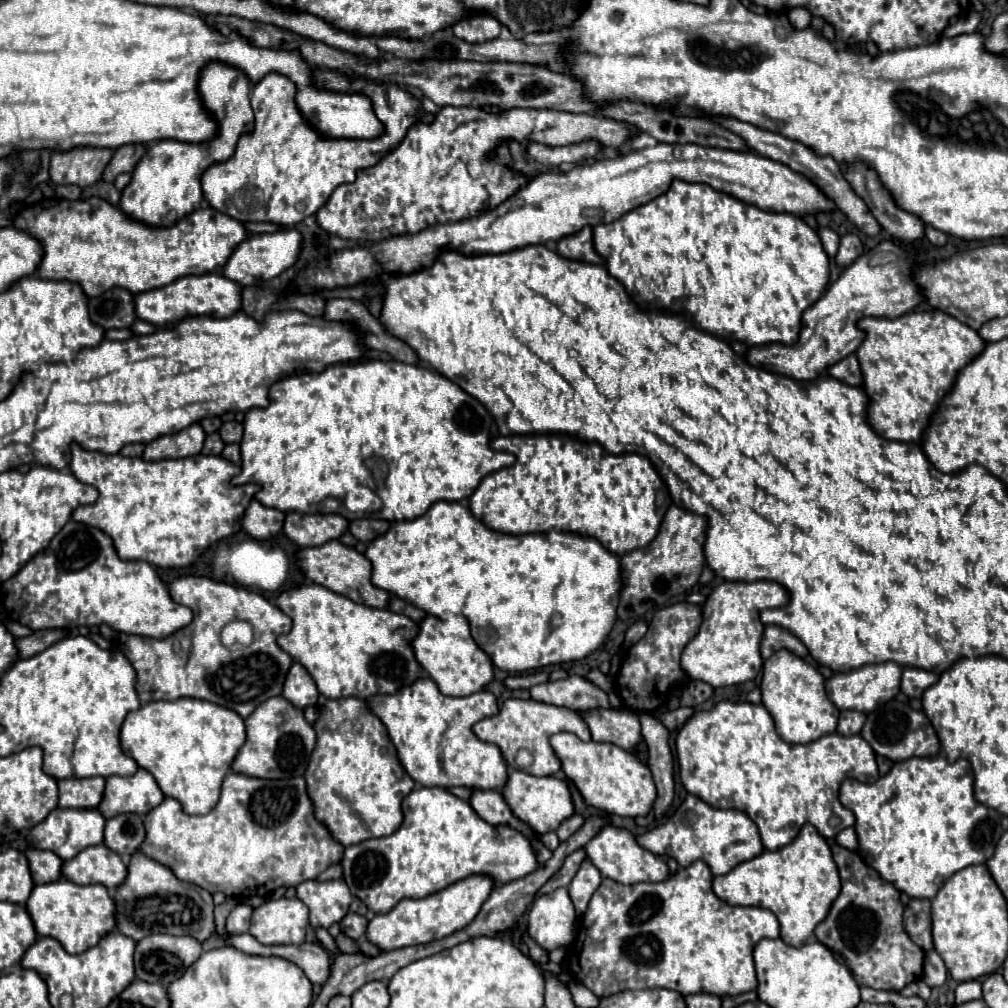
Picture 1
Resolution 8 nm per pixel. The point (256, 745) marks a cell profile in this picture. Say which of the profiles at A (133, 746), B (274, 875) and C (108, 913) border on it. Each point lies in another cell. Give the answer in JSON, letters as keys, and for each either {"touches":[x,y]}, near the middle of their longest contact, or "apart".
{"A":{"touches":[242,744]},"B":{"touches":[265,778]},"C":"apart"}

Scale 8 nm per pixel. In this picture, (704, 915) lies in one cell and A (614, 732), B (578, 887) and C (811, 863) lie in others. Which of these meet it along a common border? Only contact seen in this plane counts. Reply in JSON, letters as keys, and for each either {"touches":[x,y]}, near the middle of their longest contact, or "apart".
{"A":"apart","B":{"touches":[590,898]},"C":{"touches":[746,906]}}

